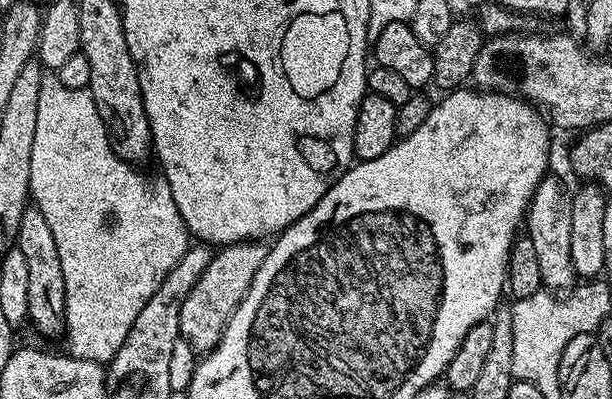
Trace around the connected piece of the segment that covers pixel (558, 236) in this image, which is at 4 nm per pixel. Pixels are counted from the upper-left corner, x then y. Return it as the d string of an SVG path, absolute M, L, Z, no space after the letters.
M548 175L537 187L531 200L531 206L527 208L525 235L529 239L533 239L537 259L541 262L543 289L547 291L567 291L577 281L577 274L573 267L573 255L569 255L569 230L571 220L573 220L571 199L572 194L569 189L567 193L566 187L554 175Z

